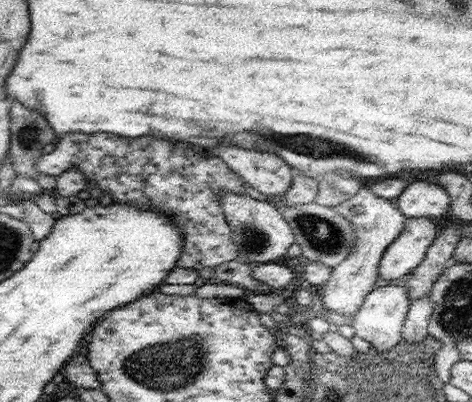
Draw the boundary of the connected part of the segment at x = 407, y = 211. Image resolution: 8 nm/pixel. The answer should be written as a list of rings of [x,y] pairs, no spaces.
[[[426,181],[408,184],[396,203],[408,218],[437,218],[450,210],[450,196],[445,187]]]

